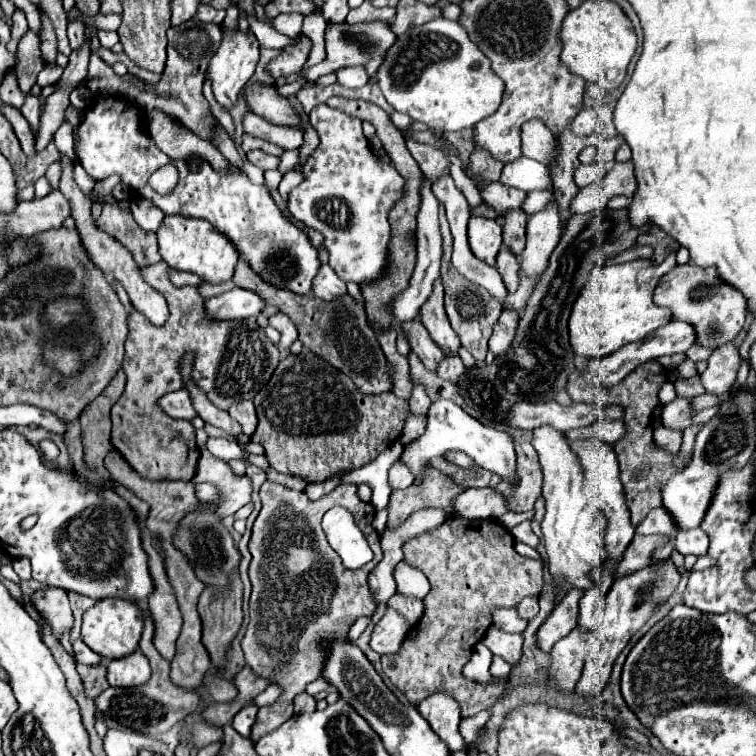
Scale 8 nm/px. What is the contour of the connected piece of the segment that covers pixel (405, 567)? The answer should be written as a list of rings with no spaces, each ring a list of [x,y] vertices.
[[[401,560],[395,566],[393,578],[397,582],[397,590],[405,596],[415,596],[415,598],[423,598],[429,592],[429,582],[425,580],[425,576],[417,570],[411,568],[405,560]]]

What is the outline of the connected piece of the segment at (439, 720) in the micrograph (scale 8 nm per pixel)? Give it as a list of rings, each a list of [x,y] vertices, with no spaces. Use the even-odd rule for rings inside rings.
[[[433,694],[417,706],[419,714],[429,722],[433,732],[449,746],[451,752],[463,750],[465,740],[459,734],[459,704],[449,694]]]

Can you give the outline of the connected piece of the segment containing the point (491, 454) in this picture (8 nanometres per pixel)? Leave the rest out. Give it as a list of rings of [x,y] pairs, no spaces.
[[[447,400],[447,406],[439,406],[435,412],[445,414],[445,418],[427,418],[427,430],[425,430],[425,434],[421,434],[415,440],[415,450],[403,450],[403,454],[399,458],[413,472],[413,476],[415,476],[413,484],[421,484],[425,468],[433,460],[433,456],[441,456],[447,450],[461,450],[461,452],[469,454],[477,466],[481,466],[489,472],[495,472],[509,484],[517,484],[515,444],[513,444],[513,436],[509,432],[483,424],[481,420],[467,414],[461,406],[457,406],[451,400]]]

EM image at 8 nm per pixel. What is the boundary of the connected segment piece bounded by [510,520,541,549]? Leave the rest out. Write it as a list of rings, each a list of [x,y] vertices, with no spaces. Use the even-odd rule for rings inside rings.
[[[525,520],[522,523],[516,525],[510,529],[511,534],[516,542],[521,542],[531,546],[532,548],[537,548],[541,543],[539,539],[531,529],[531,521]]]

